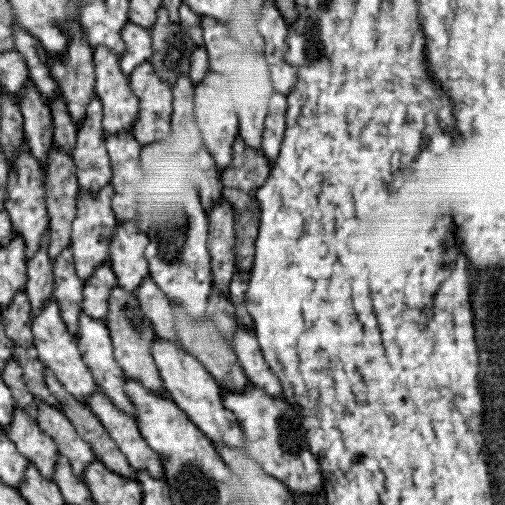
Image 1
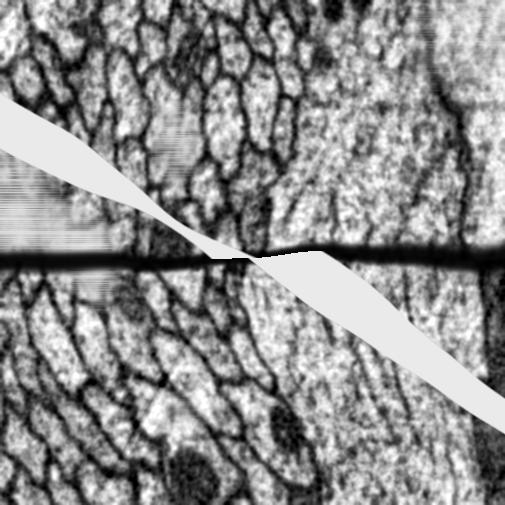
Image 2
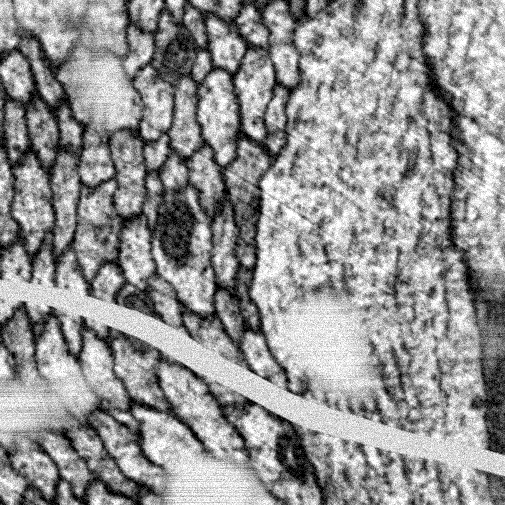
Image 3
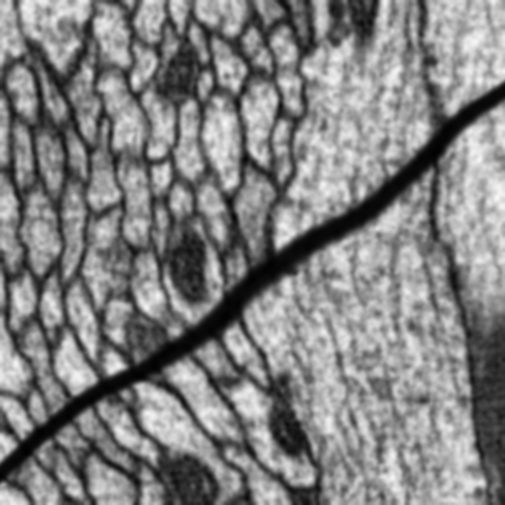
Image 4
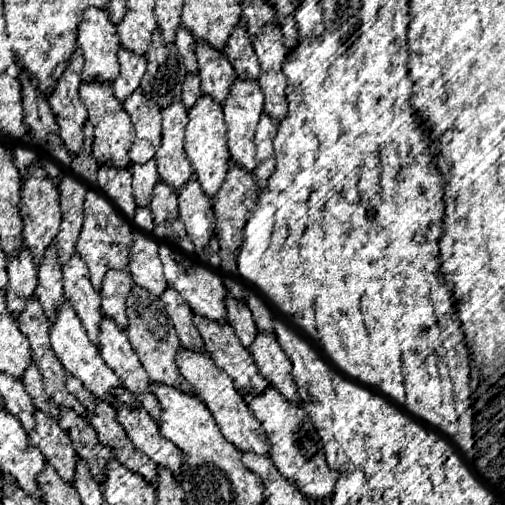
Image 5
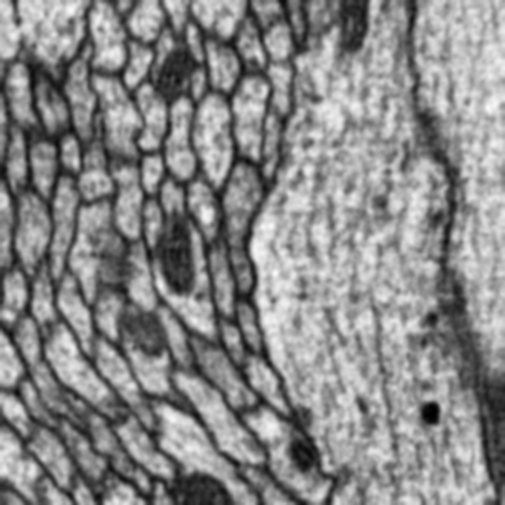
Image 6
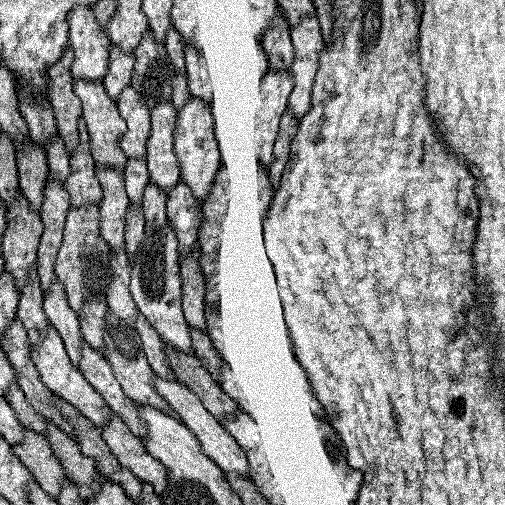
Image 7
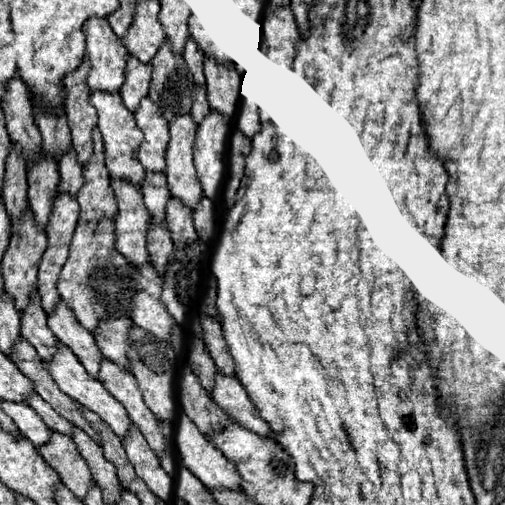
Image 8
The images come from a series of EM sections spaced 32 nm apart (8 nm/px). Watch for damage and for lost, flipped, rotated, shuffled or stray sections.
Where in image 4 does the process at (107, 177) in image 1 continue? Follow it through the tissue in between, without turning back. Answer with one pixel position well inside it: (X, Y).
(103, 193)

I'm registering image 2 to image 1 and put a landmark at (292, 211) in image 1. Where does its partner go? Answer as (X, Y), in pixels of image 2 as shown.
(306, 206)

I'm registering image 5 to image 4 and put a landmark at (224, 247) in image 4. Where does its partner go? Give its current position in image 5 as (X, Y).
(202, 240)

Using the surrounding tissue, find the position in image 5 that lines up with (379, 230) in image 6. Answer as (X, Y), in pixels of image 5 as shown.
(371, 242)

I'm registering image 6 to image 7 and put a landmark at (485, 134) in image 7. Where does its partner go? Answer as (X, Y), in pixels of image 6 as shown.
(469, 138)

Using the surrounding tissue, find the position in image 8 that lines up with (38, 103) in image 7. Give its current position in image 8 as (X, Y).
(52, 113)

